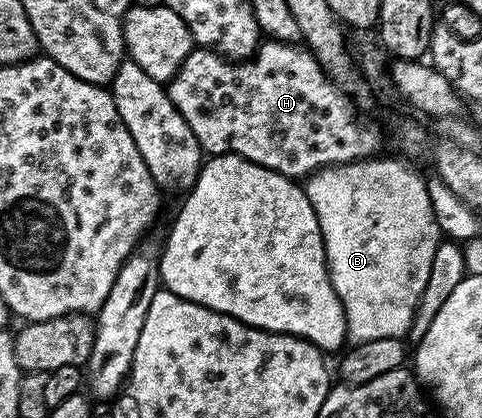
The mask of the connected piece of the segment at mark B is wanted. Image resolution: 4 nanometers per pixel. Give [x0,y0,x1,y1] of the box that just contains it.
[304,155,443,346]

